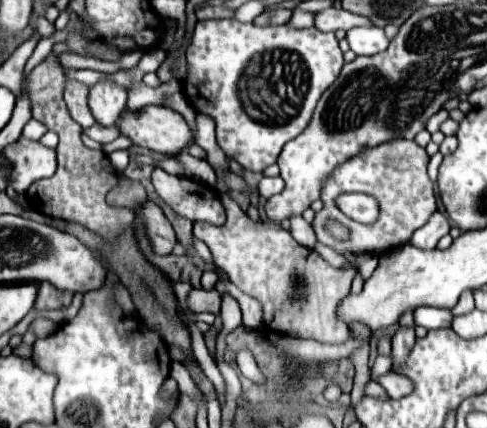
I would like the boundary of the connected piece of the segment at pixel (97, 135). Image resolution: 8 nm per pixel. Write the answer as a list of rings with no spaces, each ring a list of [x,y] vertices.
[[[95,123],[93,127],[89,127],[85,133],[91,139],[95,139],[97,143],[111,143],[111,141],[115,141],[119,137],[119,129],[117,127],[103,127],[99,123]]]

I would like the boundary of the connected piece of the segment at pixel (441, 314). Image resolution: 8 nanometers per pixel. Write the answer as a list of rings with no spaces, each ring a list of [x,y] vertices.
[[[419,307],[415,309],[415,325],[421,325],[425,329],[445,329],[451,327],[453,313],[451,309],[441,307]]]

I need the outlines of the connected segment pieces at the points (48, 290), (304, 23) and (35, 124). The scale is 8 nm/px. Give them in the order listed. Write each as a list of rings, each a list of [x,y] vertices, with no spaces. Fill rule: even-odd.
[[[39,283],[39,293],[35,299],[35,309],[63,309],[69,307],[73,299],[73,293],[59,291],[51,283]]]
[[[295,9],[293,11],[293,17],[289,21],[289,25],[295,25],[297,29],[303,29],[314,25],[315,13],[309,13],[309,11],[301,11],[301,9]]]
[[[31,119],[23,129],[23,137],[31,137],[31,139],[41,139],[45,133],[47,133],[47,125],[37,119]]]

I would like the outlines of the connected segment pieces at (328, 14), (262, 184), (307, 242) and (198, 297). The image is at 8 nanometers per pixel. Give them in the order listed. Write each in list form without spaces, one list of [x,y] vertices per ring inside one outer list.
[[[329,7],[321,13],[317,13],[315,17],[315,27],[319,31],[337,31],[337,29],[351,29],[351,27],[371,27],[373,23],[367,19],[367,17],[361,17],[361,15],[355,15],[355,13],[349,13],[345,9],[335,9],[335,7]]]
[[[263,177],[263,179],[259,181],[259,193],[261,193],[261,197],[265,197],[265,199],[281,193],[283,187],[285,187],[285,183],[283,183],[281,177]]]
[[[301,215],[292,216],[290,219],[290,232],[293,238],[301,245],[313,249],[317,242],[311,224],[307,223]]]
[[[193,289],[189,293],[189,299],[187,299],[191,311],[195,313],[201,313],[201,311],[209,311],[209,313],[219,313],[221,309],[221,293],[217,289]]]

